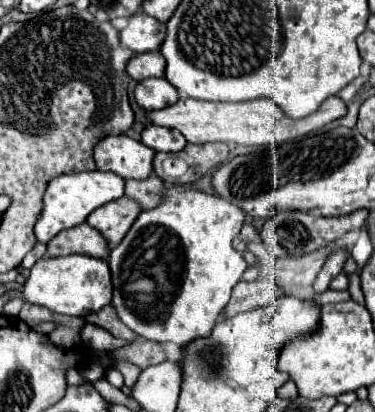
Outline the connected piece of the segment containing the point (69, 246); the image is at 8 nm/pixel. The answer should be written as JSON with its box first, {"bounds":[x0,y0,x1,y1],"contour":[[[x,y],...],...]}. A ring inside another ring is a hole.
{"bounds":[46,223,110,259],"contour":[[[82,223],[78,227],[58,233],[52,241],[48,241],[48,251],[46,251],[48,257],[60,257],[70,253],[88,253],[92,257],[106,259],[110,251],[104,237],[90,225]]]}

